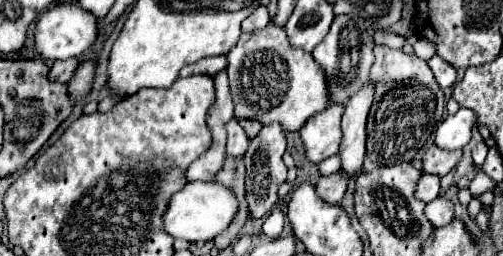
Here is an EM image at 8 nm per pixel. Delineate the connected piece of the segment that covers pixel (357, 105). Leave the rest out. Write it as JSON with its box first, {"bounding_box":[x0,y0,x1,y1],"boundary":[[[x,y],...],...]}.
{"bounding_box":[339,83,371,179],"boundary":[[[367,83],[351,101],[345,105],[345,119],[341,121],[343,139],[339,145],[341,173],[353,179],[365,159],[365,125],[371,109],[371,85]]]}

